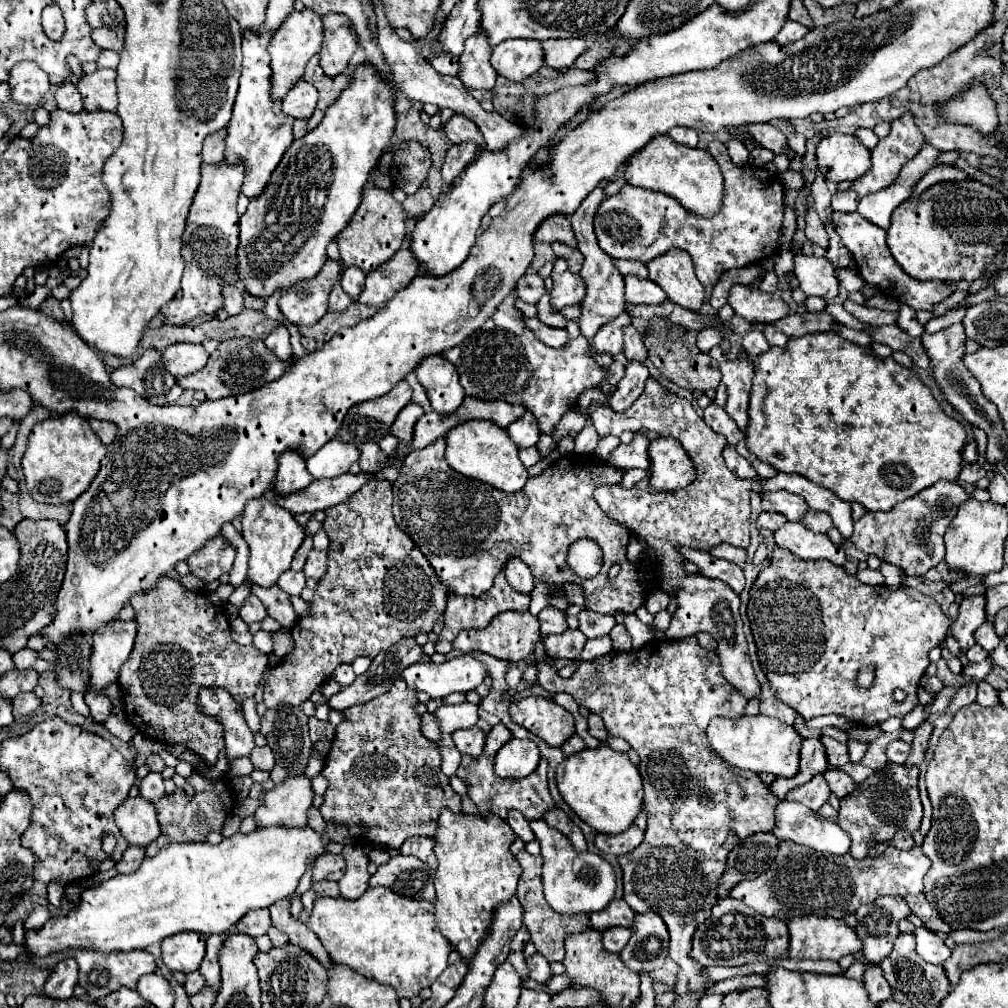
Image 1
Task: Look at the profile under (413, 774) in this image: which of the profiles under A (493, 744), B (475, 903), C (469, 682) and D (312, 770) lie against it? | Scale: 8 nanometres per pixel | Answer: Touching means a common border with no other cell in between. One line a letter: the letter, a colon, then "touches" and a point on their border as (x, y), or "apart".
A: apart
B: touches (440, 814)
C: touches (407, 685)
D: touches (323, 765)

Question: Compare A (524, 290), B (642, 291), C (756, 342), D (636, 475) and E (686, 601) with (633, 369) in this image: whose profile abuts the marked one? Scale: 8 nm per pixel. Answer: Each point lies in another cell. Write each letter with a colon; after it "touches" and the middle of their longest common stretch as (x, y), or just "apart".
A: apart
B: apart
C: apart
D: apart
E: touches (632, 402)

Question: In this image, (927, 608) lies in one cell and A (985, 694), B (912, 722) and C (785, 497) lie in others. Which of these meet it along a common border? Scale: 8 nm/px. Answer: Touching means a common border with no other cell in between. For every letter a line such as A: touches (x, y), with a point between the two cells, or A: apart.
A: apart
B: touches (909, 711)
C: apart

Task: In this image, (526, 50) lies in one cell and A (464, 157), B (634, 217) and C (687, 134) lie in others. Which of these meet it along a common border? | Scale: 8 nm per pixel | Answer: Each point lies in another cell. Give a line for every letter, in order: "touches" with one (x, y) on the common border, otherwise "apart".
A: apart
B: apart
C: apart

